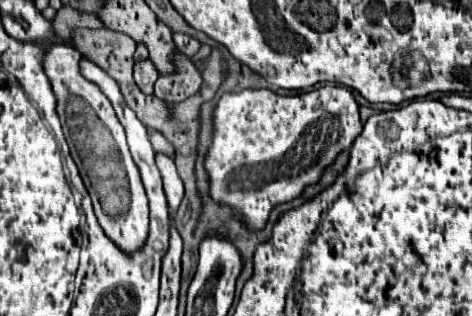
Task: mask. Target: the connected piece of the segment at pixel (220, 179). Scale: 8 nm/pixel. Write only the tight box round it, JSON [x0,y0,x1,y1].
[206,86,360,230]

